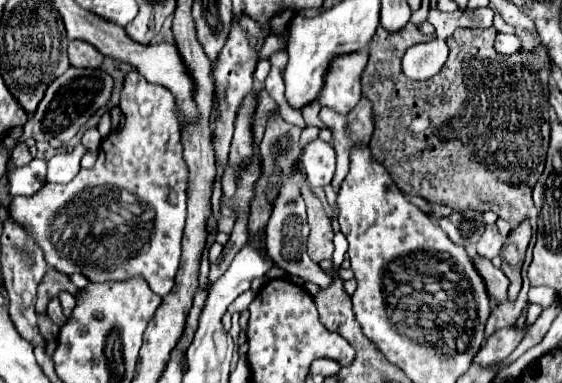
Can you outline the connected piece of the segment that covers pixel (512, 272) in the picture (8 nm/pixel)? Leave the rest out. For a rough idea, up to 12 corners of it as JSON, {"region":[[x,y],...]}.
{"region":[[503,262],[503,272],[511,280],[509,300],[515,300],[521,290],[521,264],[509,266]]}

